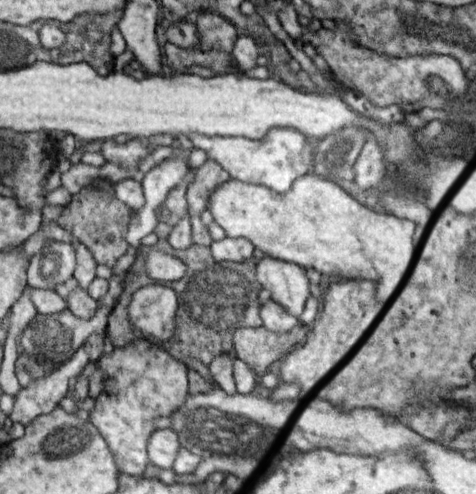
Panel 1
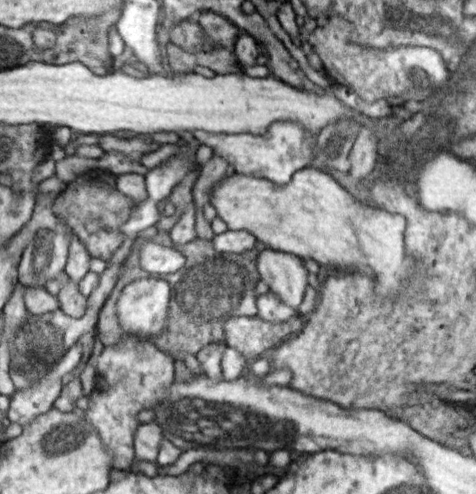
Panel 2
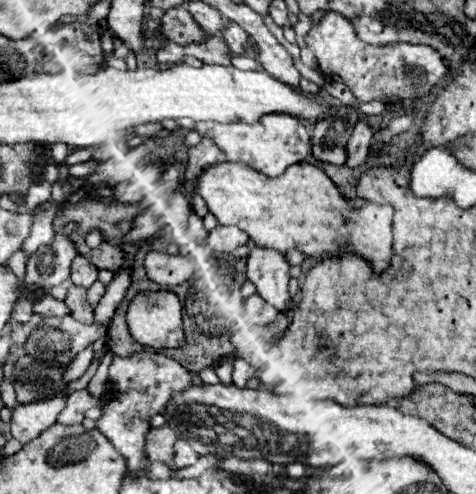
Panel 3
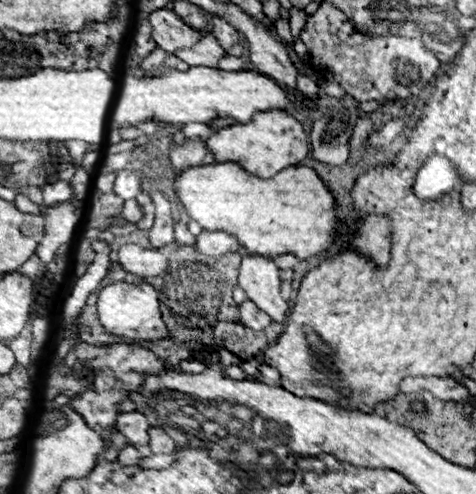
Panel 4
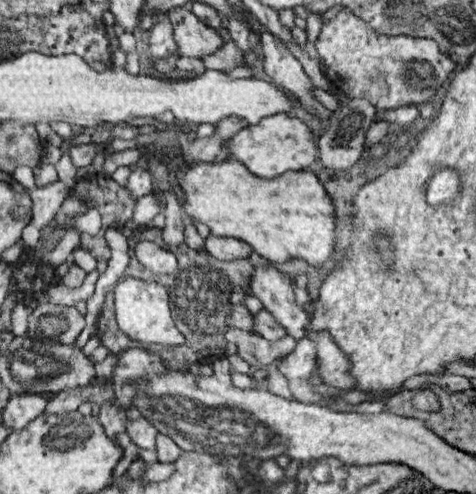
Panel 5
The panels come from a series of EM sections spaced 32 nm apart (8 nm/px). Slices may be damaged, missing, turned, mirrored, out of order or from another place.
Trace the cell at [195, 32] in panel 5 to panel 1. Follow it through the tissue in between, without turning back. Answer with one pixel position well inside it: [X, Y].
[183, 35]

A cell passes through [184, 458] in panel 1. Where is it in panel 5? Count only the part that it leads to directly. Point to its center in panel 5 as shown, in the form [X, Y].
[167, 449]

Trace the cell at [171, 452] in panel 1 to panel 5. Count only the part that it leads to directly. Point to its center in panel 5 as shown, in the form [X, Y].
[143, 432]

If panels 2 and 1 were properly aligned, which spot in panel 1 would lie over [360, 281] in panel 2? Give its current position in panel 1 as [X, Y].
[364, 284]

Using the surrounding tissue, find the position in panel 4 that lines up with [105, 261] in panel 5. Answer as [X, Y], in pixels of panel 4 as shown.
[85, 265]

